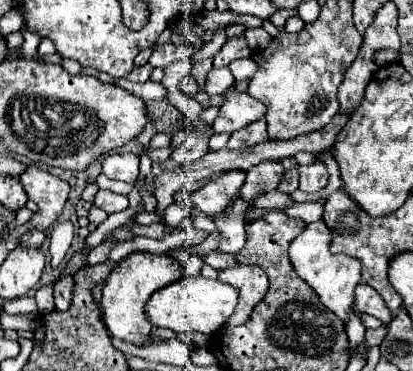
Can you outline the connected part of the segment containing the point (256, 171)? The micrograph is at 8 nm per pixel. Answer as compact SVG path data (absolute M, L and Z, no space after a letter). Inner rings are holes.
M261 162L259 166L253 166L243 182L243 200L247 204L251 204L251 200L261 194L261 192L269 192L275 190L283 178L283 166L281 162Z

